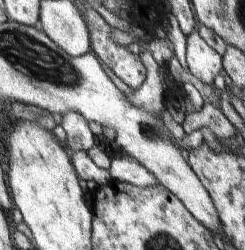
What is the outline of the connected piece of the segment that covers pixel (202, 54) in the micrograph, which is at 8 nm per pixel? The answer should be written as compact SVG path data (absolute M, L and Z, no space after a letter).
M194 30L187 36L187 63L196 78L213 85L214 78L222 72L223 56L202 39L198 30Z

